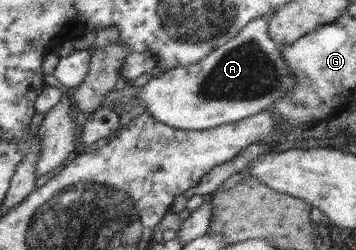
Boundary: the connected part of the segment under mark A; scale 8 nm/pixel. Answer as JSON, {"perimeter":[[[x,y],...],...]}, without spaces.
{"perimeter":[[[269,17],[251,21],[226,45],[210,53],[205,59],[190,66],[178,66],[154,76],[142,87],[129,89],[128,97],[139,97],[146,102],[145,112],[162,123],[178,129],[205,130],[225,123],[240,122],[241,119],[262,113],[270,105],[286,97],[297,86],[297,77],[282,56],[282,48],[269,34]]]}

